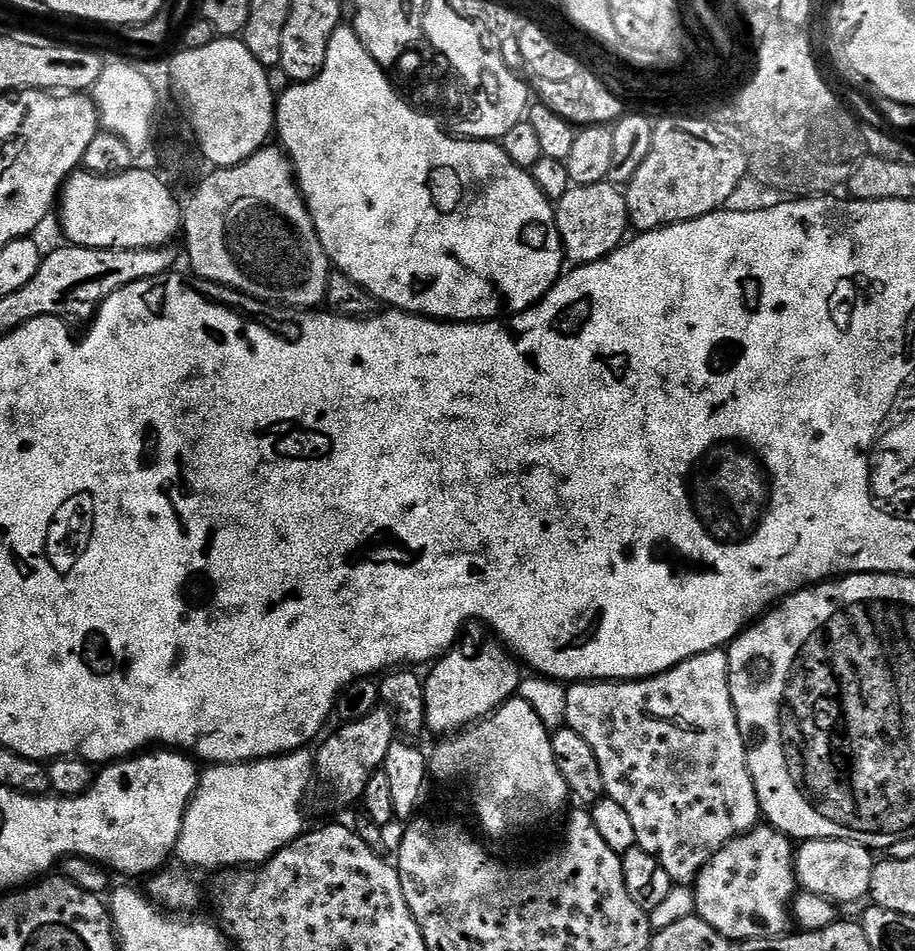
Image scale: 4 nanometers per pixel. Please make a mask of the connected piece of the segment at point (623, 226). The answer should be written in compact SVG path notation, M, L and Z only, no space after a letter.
M577 184L566 190L566 194L555 201L554 207L564 255L573 265L593 264L606 259L613 250L625 243L629 235L626 198L615 184Z

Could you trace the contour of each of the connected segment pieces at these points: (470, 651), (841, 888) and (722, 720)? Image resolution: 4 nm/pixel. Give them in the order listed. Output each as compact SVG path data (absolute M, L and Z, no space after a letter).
M483 627L473 628L476 628L473 632L465 631L456 643L427 669L427 671L429 670L428 676L426 672L423 677L424 693L426 694L426 728L429 733L437 732L437 737L440 738L459 733L483 720L485 716L492 715L507 700L513 699L520 690L522 668L515 655L505 648L495 635L484 636Z
M806 840L795 849L796 878L806 892L820 894L837 906L852 904L870 893L873 849L849 840Z
M715 648L709 652L698 654L678 667L671 668L669 672L663 672L657 676L649 676L646 680L621 680L619 682L576 682L568 688L566 694L566 724L579 734L583 740L594 750L594 758L598 758L598 767L602 770L602 782L607 799L618 802L622 810L630 818L634 825L636 835L636 847L646 850L650 858L658 858L658 863L670 874L673 885L695 885L696 875L703 870L734 838L744 836L746 833L761 823L762 813L758 794L754 790L754 782L750 778L748 769L748 751L744 745L742 734L738 730L738 718L734 710L734 702L730 698L730 674L728 673L728 653L724 648Z

